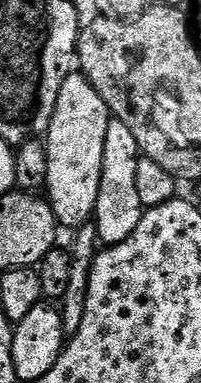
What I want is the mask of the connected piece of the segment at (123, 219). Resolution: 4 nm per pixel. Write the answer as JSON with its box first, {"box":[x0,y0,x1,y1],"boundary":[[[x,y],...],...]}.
{"box":[92,118,144,244],"boundary":[[[111,118],[108,133],[104,136],[104,165],[100,177],[100,193],[92,220],[98,227],[98,238],[103,244],[119,243],[132,237],[136,225],[140,225],[144,208],[140,201],[140,192],[136,190],[136,165],[139,158],[136,137],[132,137],[128,125],[124,125],[119,119]]]}

